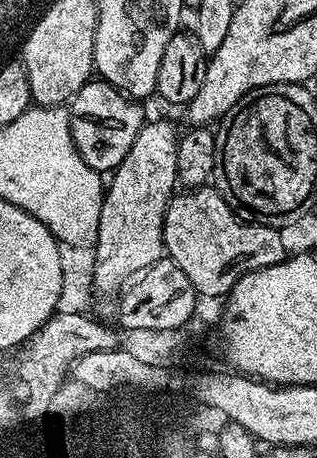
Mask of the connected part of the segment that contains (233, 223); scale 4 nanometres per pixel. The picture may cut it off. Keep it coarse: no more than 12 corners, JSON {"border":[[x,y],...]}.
{"border":[[213,187],[167,207],[165,253],[202,297],[286,260]]}

